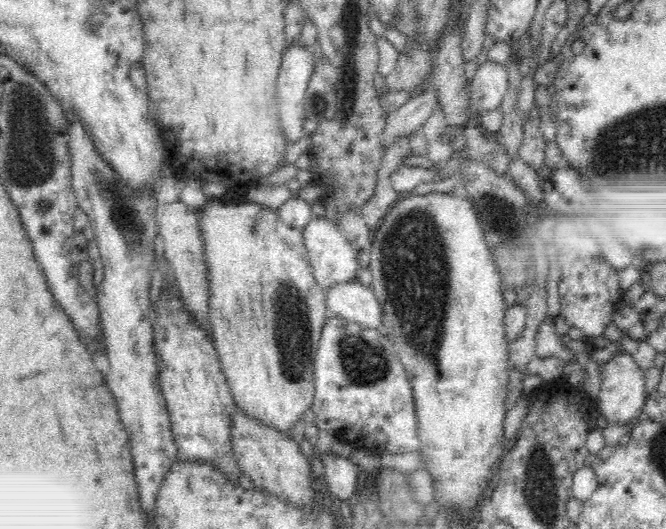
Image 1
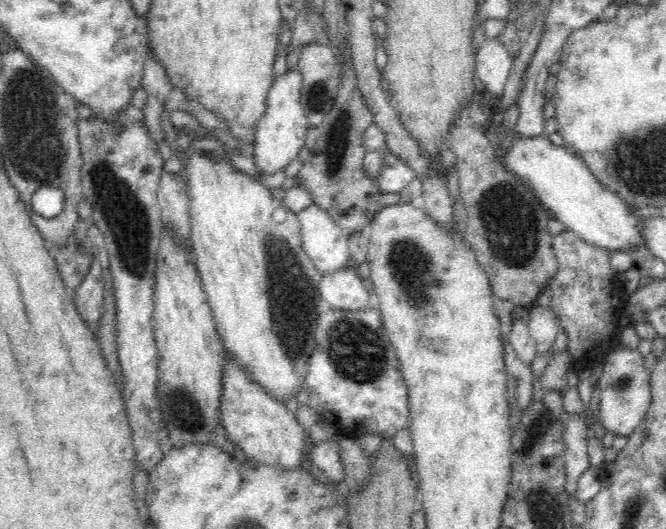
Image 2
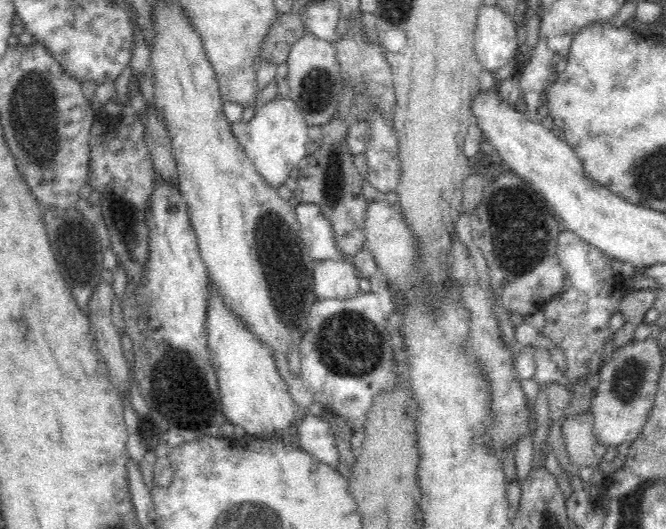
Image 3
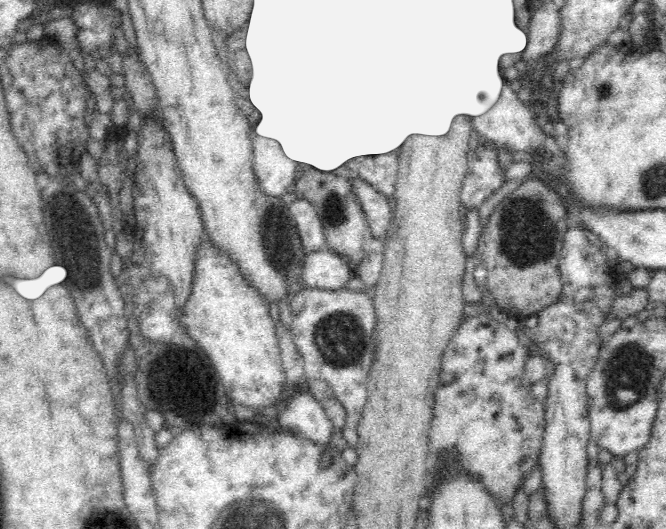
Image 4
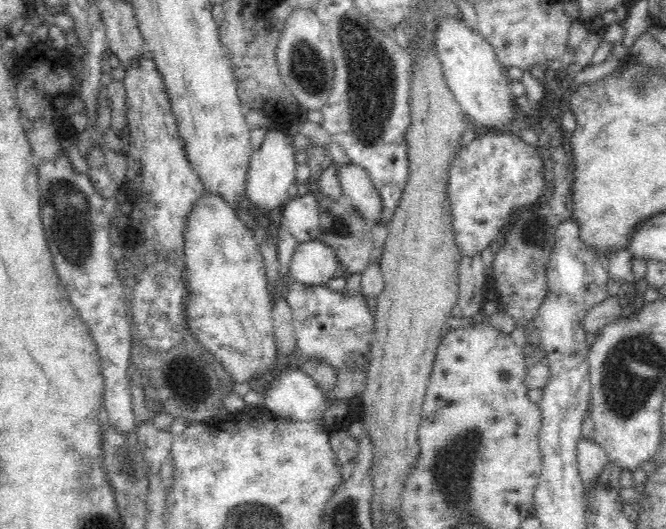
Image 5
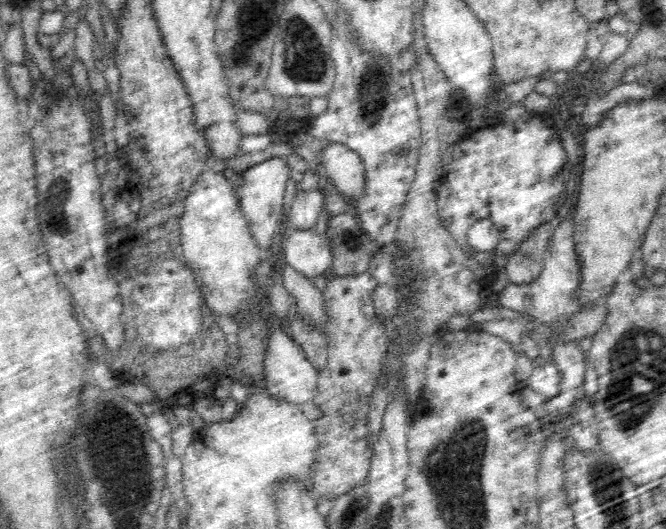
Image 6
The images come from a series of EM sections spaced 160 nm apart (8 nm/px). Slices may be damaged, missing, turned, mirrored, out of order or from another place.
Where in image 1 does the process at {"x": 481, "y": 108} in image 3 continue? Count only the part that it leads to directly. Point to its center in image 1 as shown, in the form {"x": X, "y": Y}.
{"x": 563, "y": 190}

